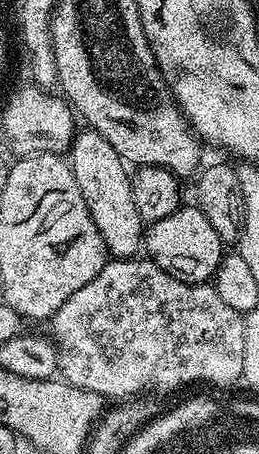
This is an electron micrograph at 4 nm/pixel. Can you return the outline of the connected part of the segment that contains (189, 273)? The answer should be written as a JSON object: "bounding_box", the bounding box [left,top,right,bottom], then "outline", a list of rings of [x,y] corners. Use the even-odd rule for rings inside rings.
{"bounding_box":[145,206,225,284],"outline":[[[180,206],[168,217],[153,221],[145,232],[145,252],[165,274],[186,284],[205,284],[214,277],[225,255],[223,239],[197,206]]]}

